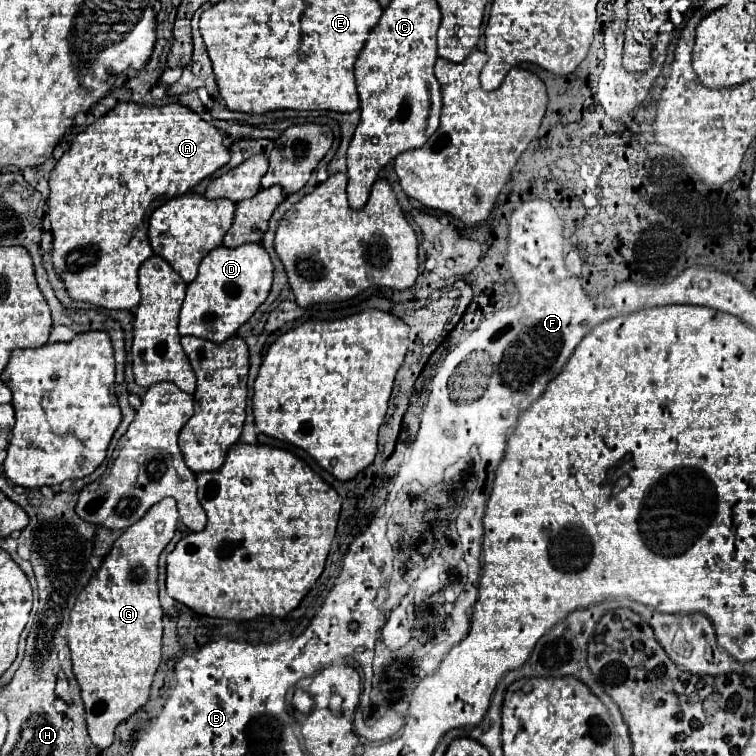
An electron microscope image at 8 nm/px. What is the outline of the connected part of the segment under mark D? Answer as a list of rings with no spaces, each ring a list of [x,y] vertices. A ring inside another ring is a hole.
[[[261,243],[241,247],[215,247],[199,265],[199,275],[187,285],[187,295],[179,313],[179,333],[223,343],[255,313],[267,299],[273,283],[273,265]]]

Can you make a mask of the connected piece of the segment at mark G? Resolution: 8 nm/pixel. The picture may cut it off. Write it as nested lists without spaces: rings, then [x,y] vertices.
[[[165,497],[155,503],[143,519],[127,527],[123,535],[113,543],[109,555],[103,559],[101,567],[89,579],[87,587],[79,593],[69,619],[69,649],[73,661],[73,673],[81,687],[81,697],[85,703],[87,729],[93,745],[105,749],[113,743],[115,727],[143,707],[149,699],[149,689],[153,675],[161,663],[161,637],[163,637],[163,609],[157,597],[157,563],[165,545],[173,539],[177,525],[175,499]]]

